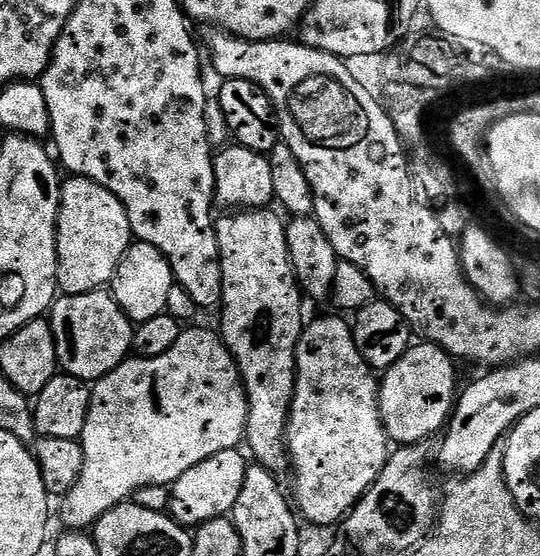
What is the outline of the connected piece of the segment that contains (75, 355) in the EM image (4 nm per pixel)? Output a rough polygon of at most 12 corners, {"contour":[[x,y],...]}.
{"contour":[[111,291],[50,309],[57,365],[85,382],[129,359],[134,325]]}

